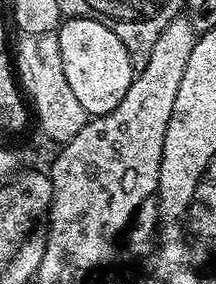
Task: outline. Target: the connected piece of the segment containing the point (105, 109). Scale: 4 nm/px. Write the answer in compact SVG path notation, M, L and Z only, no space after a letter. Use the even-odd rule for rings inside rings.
M77 16L65 19L58 29L60 49L62 50L62 70L66 70L66 82L70 82L70 90L74 90L78 102L82 102L89 117L110 114L122 98L126 98L126 90L130 90L134 69L132 59L122 46L122 38L114 34L102 22Z

